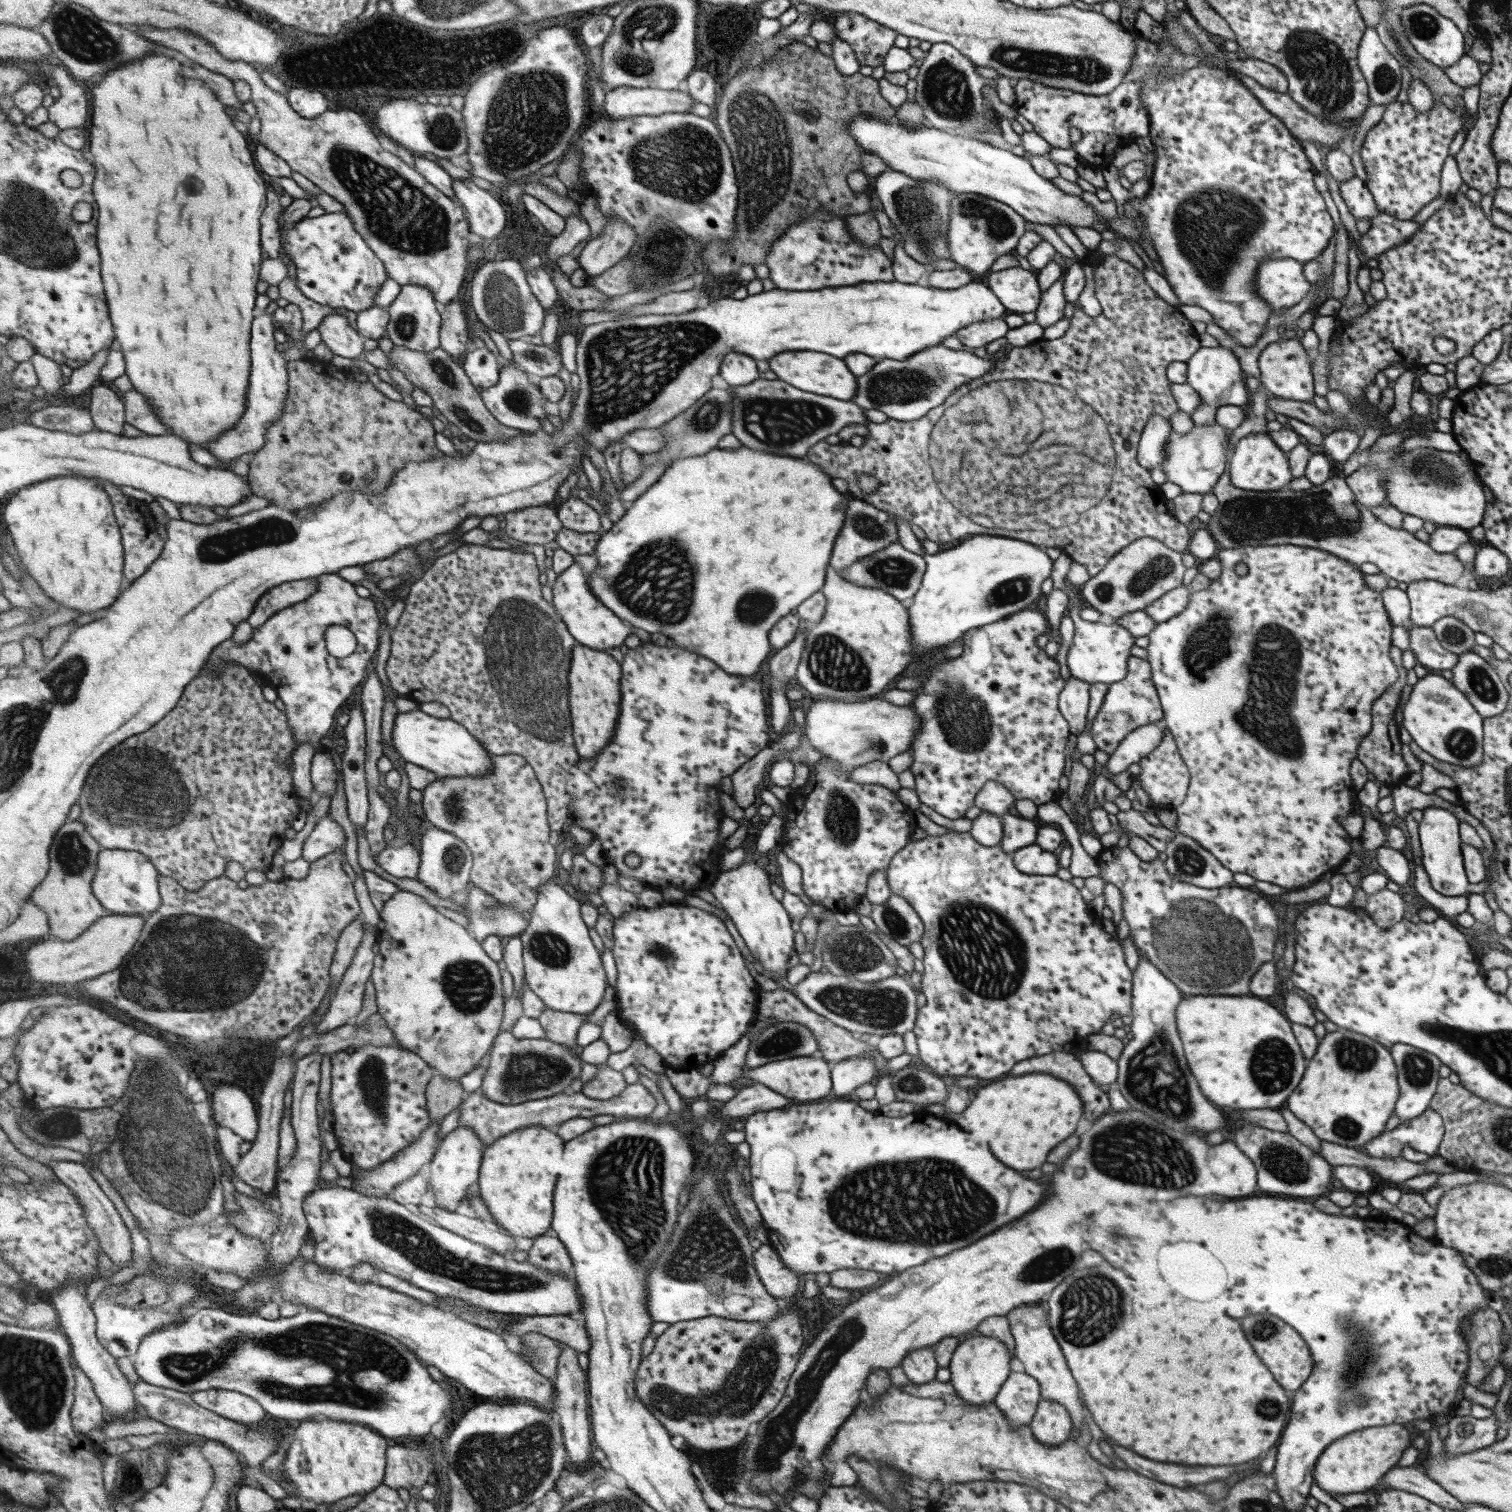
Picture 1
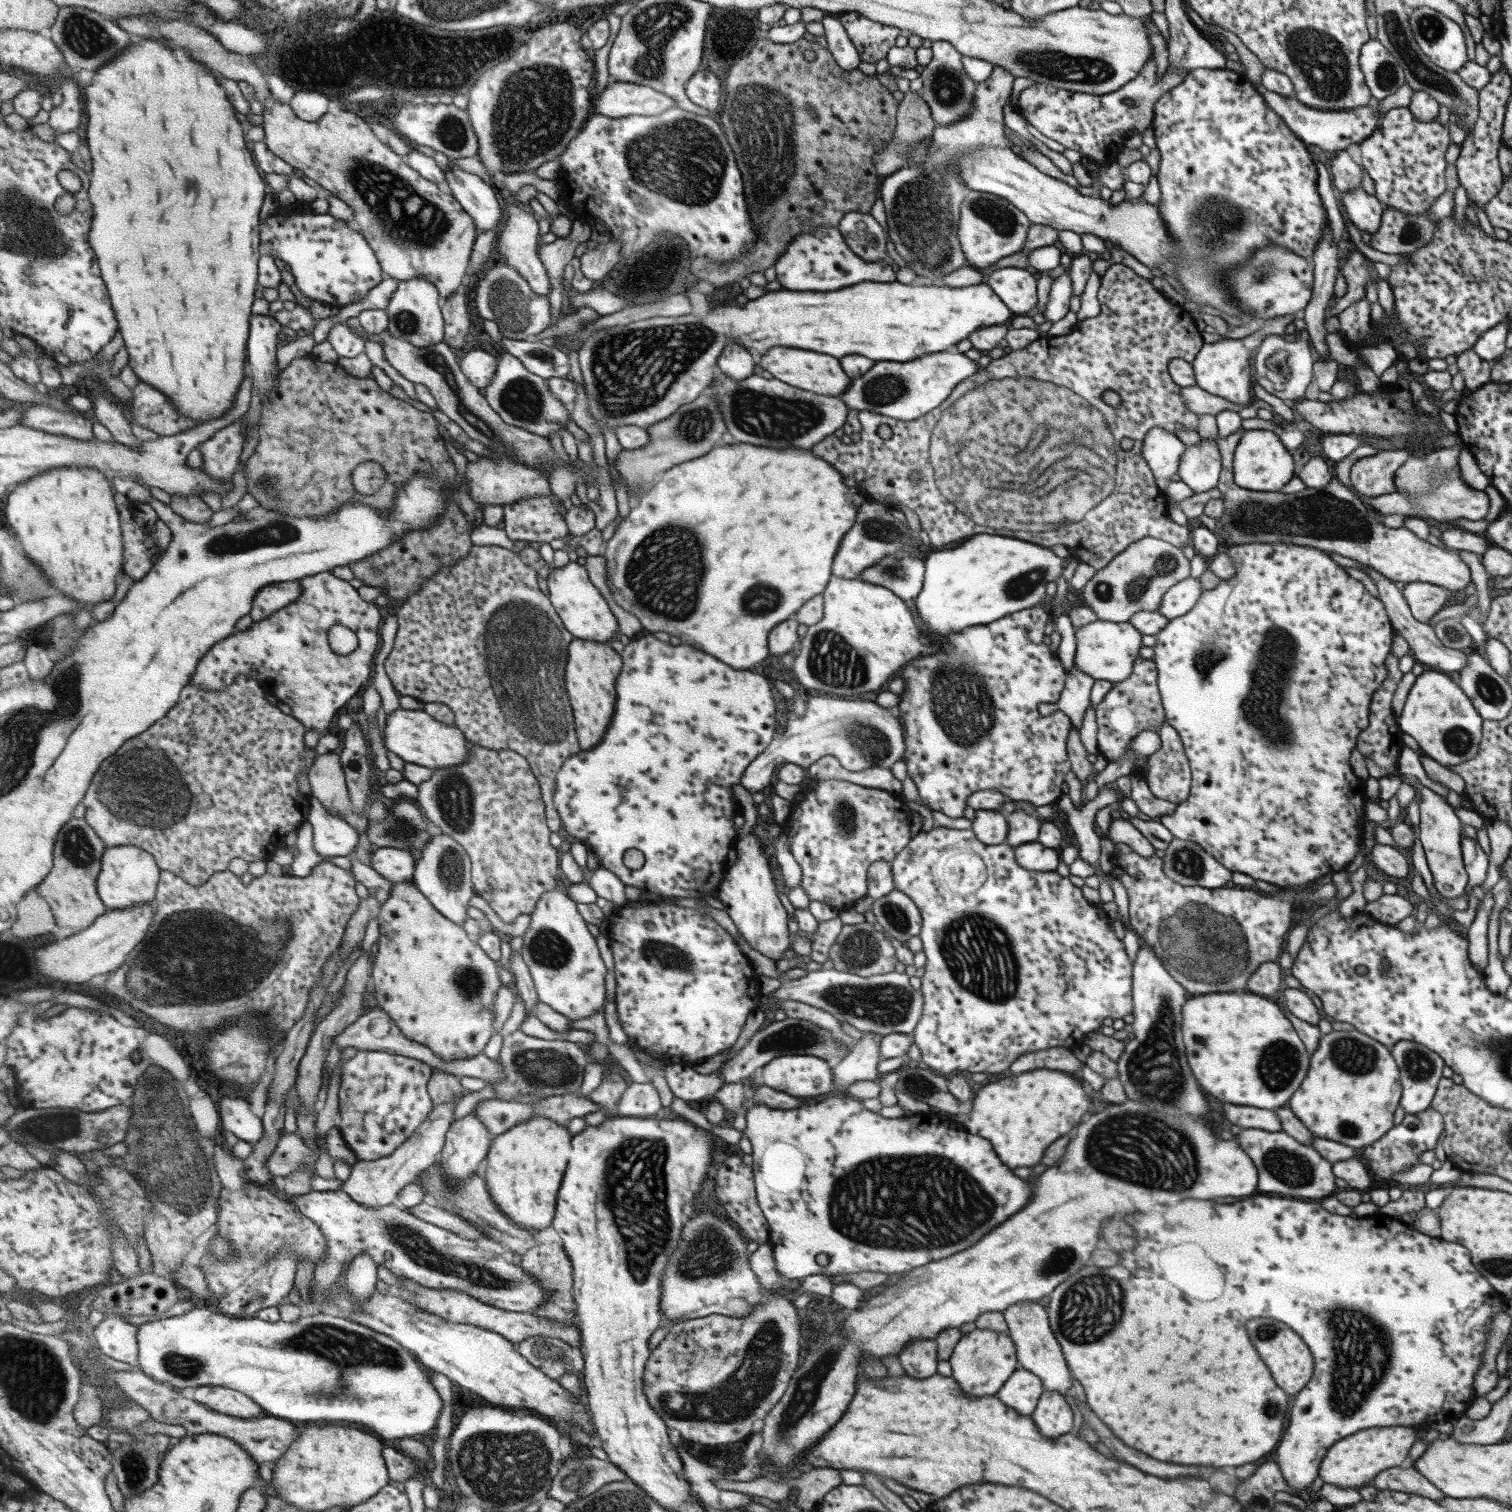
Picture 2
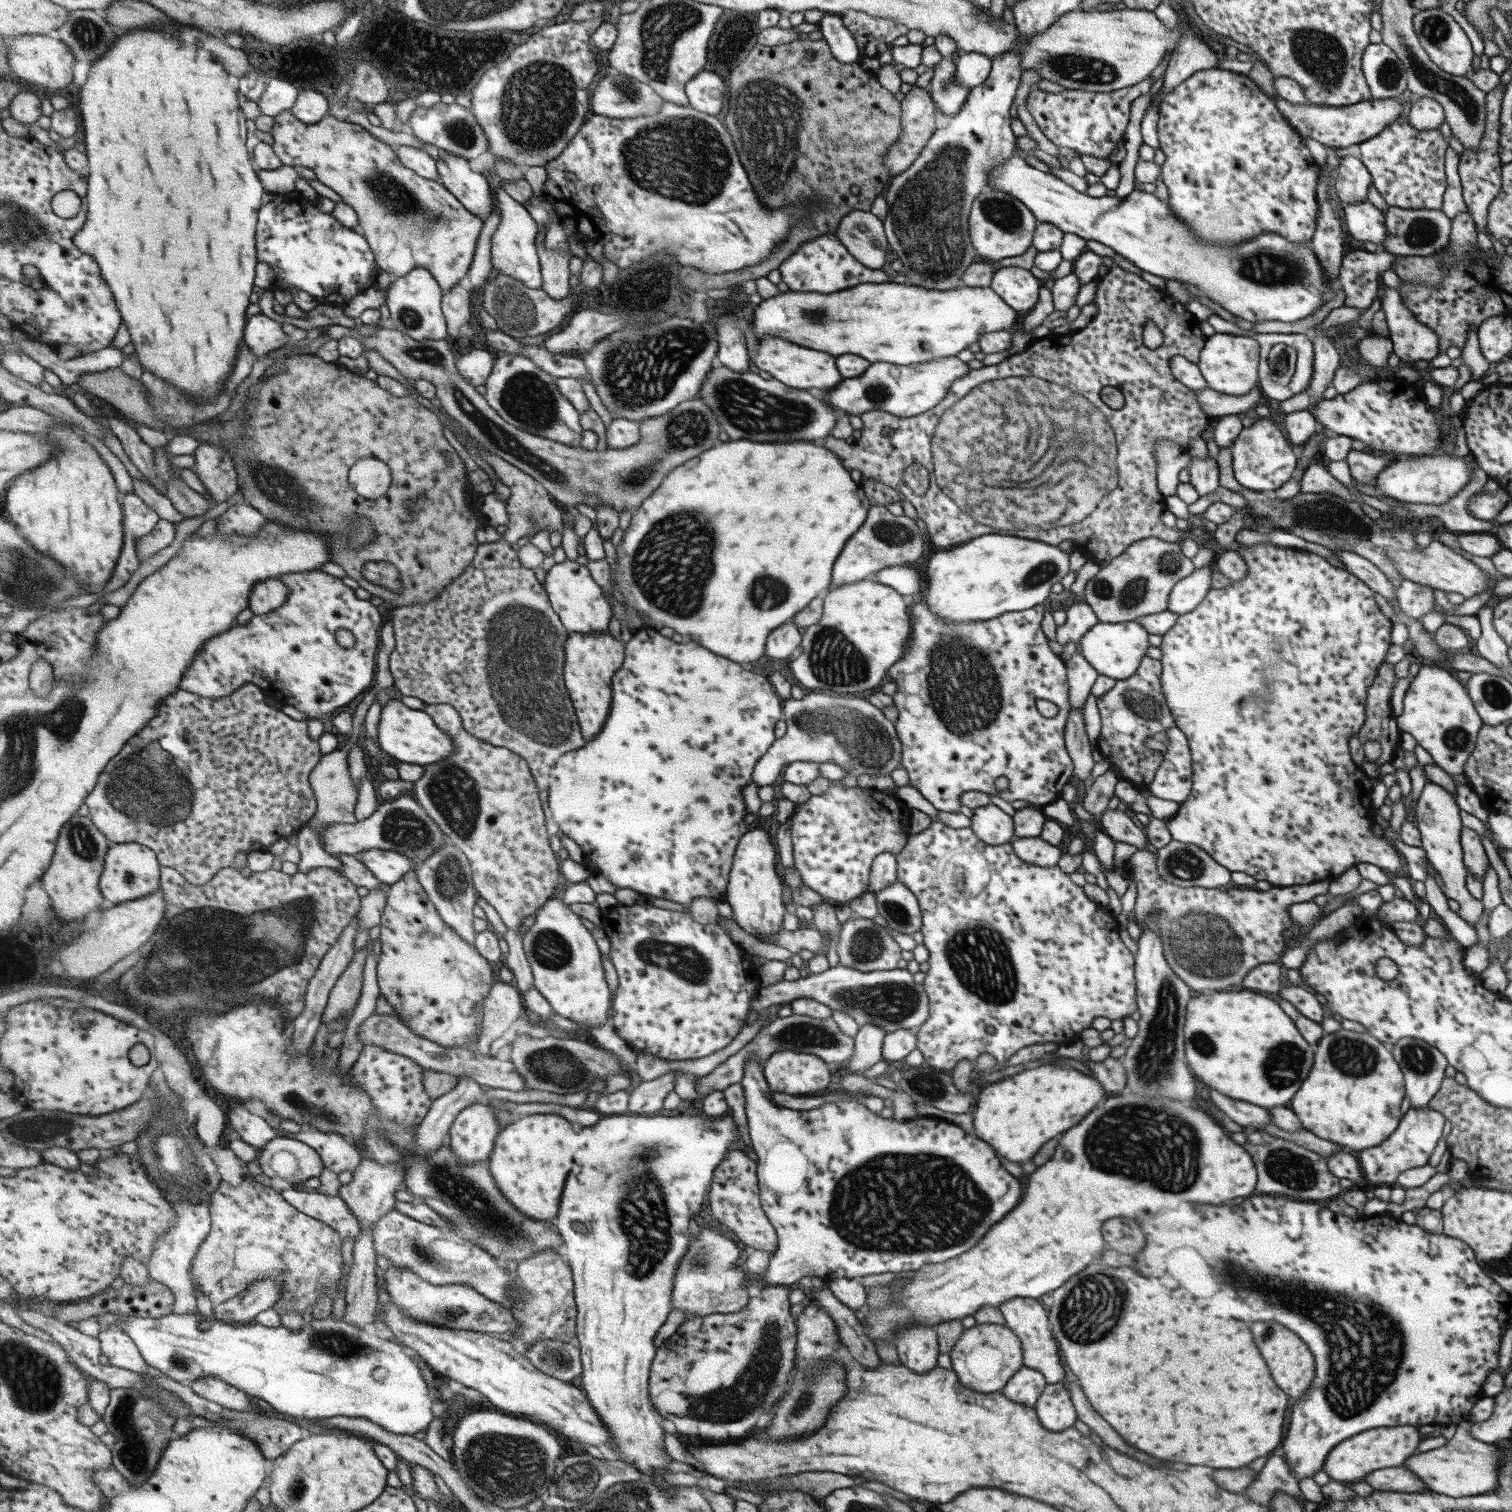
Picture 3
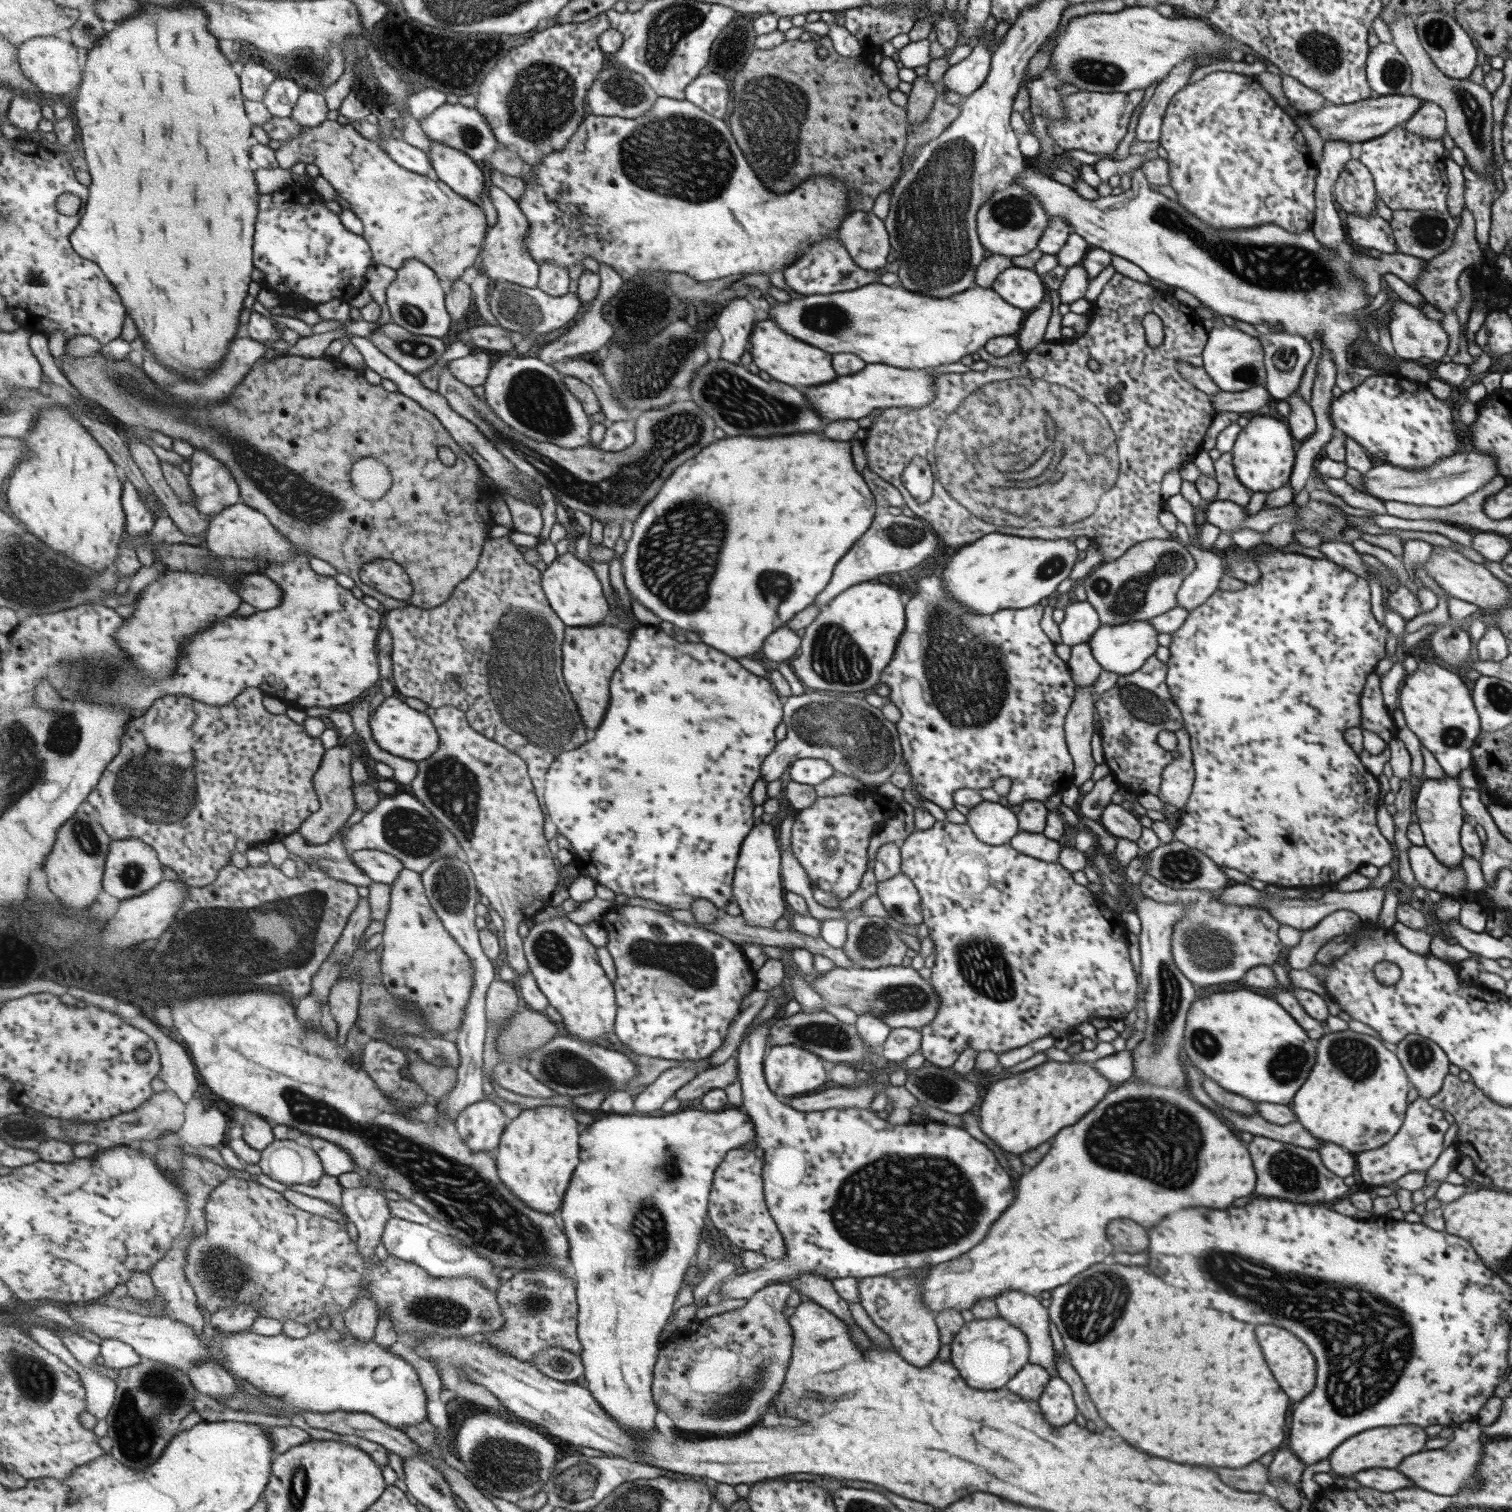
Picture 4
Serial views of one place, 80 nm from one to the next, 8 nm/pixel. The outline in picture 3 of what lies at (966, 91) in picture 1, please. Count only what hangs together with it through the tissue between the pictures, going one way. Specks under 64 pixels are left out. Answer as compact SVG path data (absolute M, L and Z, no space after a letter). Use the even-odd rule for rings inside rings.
M945 34L935 36L933 46L941 56L937 65L933 66L933 78L930 80L927 90L929 98L933 100L935 111L944 116L955 116L968 96L971 88L967 88L955 81L955 42Z

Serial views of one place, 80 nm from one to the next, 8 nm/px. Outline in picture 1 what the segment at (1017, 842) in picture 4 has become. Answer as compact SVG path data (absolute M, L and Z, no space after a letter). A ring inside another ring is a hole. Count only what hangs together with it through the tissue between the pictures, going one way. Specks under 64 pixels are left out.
M1035 843L1014 850L1012 863L1023 874L1055 875L1058 869L1055 856Z

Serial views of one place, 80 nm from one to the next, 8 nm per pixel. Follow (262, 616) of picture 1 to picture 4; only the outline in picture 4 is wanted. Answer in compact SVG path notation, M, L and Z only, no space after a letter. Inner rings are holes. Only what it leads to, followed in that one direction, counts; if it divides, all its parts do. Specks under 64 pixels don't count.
M243 574L237 584L239 595L258 611L268 611L281 604L283 589L265 574Z

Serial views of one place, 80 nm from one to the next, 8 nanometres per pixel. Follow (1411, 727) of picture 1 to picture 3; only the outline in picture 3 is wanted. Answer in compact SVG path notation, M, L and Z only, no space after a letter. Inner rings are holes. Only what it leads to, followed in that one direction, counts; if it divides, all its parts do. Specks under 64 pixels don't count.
M1421 665L1417 674L1410 676L1402 705L1402 712L1396 717L1401 732L1411 735L1449 776L1463 775L1463 765L1474 749L1482 725L1463 683L1445 669Z

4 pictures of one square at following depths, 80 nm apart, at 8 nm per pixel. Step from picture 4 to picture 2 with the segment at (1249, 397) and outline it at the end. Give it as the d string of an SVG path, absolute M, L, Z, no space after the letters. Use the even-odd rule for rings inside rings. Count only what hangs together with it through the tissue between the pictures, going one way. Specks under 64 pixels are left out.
M1197 385L1180 388L1180 399L1183 401L1183 404L1196 415L1210 415L1213 417L1222 410L1238 412L1242 406L1245 406L1229 402L1214 394L1209 394L1209 392L1205 392L1205 390L1201 390Z

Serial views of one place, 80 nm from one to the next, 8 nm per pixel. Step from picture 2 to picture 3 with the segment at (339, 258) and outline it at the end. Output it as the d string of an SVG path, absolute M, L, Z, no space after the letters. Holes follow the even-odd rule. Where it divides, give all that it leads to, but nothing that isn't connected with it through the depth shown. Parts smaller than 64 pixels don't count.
M301 192L269 193L268 196L258 216L258 262L266 262L273 269L275 287L294 286L319 302L343 308L358 294L374 286L380 268L370 242L359 229L347 228L333 213L321 212L315 201L309 201Z

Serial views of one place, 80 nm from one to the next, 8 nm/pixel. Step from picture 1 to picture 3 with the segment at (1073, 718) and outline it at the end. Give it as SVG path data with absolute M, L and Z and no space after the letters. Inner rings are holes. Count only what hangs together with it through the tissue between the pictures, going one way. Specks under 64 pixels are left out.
M1079 649L1075 650L1075 654L1067 662L1064 662L1064 666L1068 682L1068 703L1071 709L1081 709L1099 674L1083 660Z

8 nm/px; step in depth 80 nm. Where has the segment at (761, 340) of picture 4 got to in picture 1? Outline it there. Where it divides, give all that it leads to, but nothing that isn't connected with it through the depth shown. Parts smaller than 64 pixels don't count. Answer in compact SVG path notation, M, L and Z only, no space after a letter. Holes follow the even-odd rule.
M809 350L783 352L783 354L777 354L775 358L768 358L767 366L777 376L777 379L799 390L821 394L821 396L828 396L842 401L849 401L855 394L855 376L845 368L843 360L831 358L827 354L815 354L815 352L809 352Z

